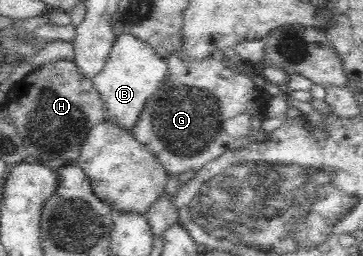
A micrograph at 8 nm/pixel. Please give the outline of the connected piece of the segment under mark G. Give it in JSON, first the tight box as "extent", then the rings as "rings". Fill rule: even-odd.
{"extent":[131,47,270,176],"rings":[[[182,47],[168,55],[168,59],[168,77],[159,91],[148,99],[131,134],[153,151],[169,176],[178,176],[184,171],[200,171],[206,163],[227,151],[270,139],[270,133],[262,132],[267,95],[244,73],[232,72],[233,68],[246,65],[244,60],[234,62],[224,58],[217,61],[208,57],[202,62],[194,62],[186,58]],[[242,113],[253,117],[251,131],[246,137],[233,139],[224,132],[223,124]]]}

